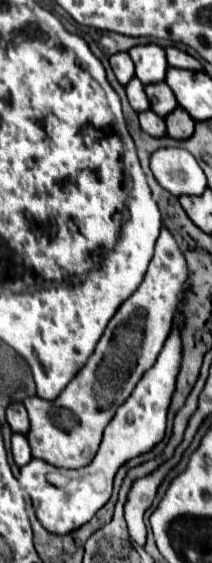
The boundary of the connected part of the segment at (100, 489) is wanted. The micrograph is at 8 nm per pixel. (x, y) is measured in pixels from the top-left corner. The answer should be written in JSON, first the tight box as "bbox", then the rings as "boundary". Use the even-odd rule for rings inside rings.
{"bbox":[19,317,181,535],"boundary":[[[175,317],[173,333],[169,335],[169,341],[165,341],[165,349],[161,351],[161,357],[157,357],[157,365],[153,365],[153,369],[145,373],[141,385],[137,385],[137,389],[133,391],[133,397],[129,397],[129,401],[125,401],[125,405],[117,409],[113,421],[105,429],[101,449],[97,451],[95,459],[85,465],[85,469],[57,469],[37,459],[31,459],[25,467],[21,467],[19,483],[31,497],[37,521],[49,533],[67,535],[91,521],[93,515],[109,501],[113,479],[119,467],[123,467],[129,459],[151,451],[157,443],[163,441],[167,409],[175,391],[175,379],[181,363],[181,337],[177,325],[179,317]]]}

